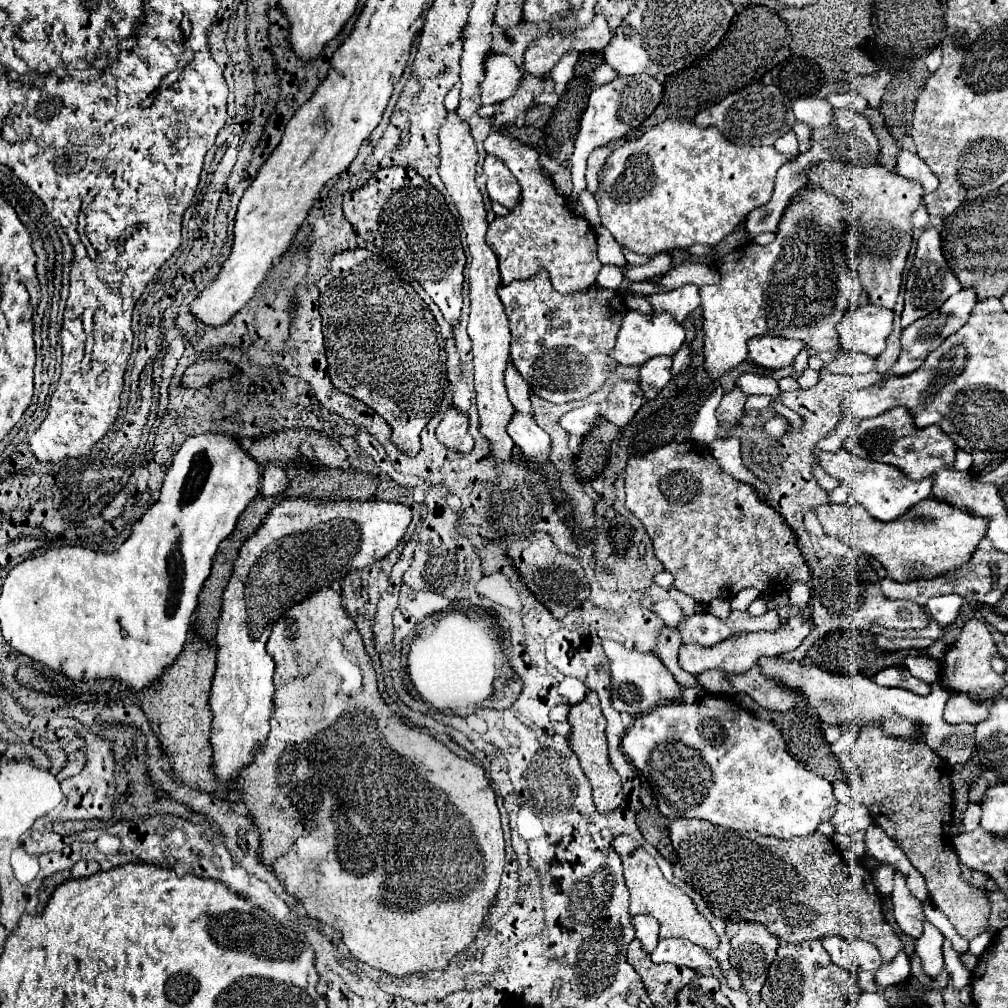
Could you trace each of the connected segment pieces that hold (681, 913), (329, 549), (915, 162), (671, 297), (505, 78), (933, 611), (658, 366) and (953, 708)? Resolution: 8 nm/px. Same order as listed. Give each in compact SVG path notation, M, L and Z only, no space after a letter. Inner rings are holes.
M618 836L612 844L622 858L624 880L630 890L630 914L654 916L660 922L660 938L686 938L692 944L698 944L706 950L716 950L720 940L712 930L710 922L696 910L696 904L692 902L692 898L686 896L686 892L682 892L662 876L656 860L632 836Z
M280 496L276 500L276 508L268 512L264 524L252 534L238 552L238 560L234 562L234 572L228 580L228 586L222 594L222 614L218 618L216 632L216 672L210 692L210 708L212 708L212 774L216 780L230 784L238 778L238 772L248 768L258 754L258 746L268 738L270 718L272 718L272 694L274 694L274 662L272 656L264 650L266 640L270 636L272 624L292 608L302 602L312 592L322 586L330 586L336 580L342 580L346 574L358 568L366 568L376 560L384 558L390 550L398 546L406 528L412 520L412 512L408 506L398 502L384 500L288 500Z
M908 150L900 152L898 162L896 162L896 170L900 172L900 176L918 182L922 186L924 194L930 194L938 186L938 176L930 172L930 168L924 160L920 160L916 154L912 154Z
M682 286L682 288L676 288L674 292L652 294L644 298L650 302L652 312L668 312L678 324L684 322L686 316L700 306L700 296L696 286Z
M492 54L486 60L486 80L482 82L482 104L500 104L518 92L524 72L506 54Z
M946 594L938 598L930 598L926 604L926 610L930 618L940 622L940 626L946 626L946 616L958 616L962 606L962 596L956 594Z
M656 356L640 368L640 388L646 398L656 398L672 378L672 358Z
M953 693L944 708L944 720L948 720L950 724L978 722L986 718L988 718L988 704L976 704L966 694Z

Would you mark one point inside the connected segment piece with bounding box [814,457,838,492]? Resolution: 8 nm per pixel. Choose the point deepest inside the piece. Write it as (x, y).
(827, 482)

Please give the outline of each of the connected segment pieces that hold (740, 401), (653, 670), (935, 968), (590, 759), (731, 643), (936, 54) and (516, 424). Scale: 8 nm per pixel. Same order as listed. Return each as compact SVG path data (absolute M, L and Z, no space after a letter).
M736 386L734 390L726 392L720 400L720 406L716 410L716 416L720 420L720 424L724 426L730 426L730 424L736 424L742 420L742 414L744 414L744 404L746 404L746 398L748 394L742 392L740 386Z
M606 640L604 652L610 658L612 664L612 706L618 712L628 712L628 714L644 714L654 706L672 702L682 698L682 686L674 680L674 676L660 664L660 658L656 654L642 654L636 650L626 650L618 642Z
M924 922L924 934L915 941L915 952L920 958L922 970L930 978L936 978L944 967L942 942L944 942L942 932L930 922Z
M588 692L586 698L582 702L578 702L576 706L572 706L568 720L572 724L572 734L570 734L570 746L576 752L576 756L580 758L582 770L584 774L590 778L592 790L594 790L594 804L600 812L608 812L620 806L622 802L622 782L618 772L610 766L608 760L608 740L606 740L606 720L600 712L600 700L596 696L596 692Z
M796 614L796 616L788 618L788 622L782 624L776 632L754 632L754 634L744 634L740 638L726 638L710 648L700 646L700 644L682 644L678 660L680 660L682 670L686 670L690 674L700 674L700 672L706 672L712 668L724 670L728 674L742 674L742 672L748 672L762 656L778 656L778 654L794 650L810 634L810 630L812 630L812 622L804 620L800 614Z
M940 46L938 48L934 48L932 52L930 52L925 58L925 64L928 70L931 73L934 73L938 70L938 66L940 66L940 62L942 62L942 50L940 50Z
M514 412L512 422L508 422L508 434L528 464L538 464L548 458L550 436L536 424L532 414Z

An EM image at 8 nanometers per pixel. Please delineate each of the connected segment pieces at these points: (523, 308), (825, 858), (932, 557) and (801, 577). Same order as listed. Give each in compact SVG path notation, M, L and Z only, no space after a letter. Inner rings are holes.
M542 270L536 272L532 280L518 280L504 286L504 290L498 290L498 296L510 320L510 358L534 394L552 404L566 404L590 396L614 376L620 364L616 364L608 352L612 344L616 344L620 320L630 312L626 298L632 296L632 292L604 288L594 282L592 288L584 292L562 296L552 288L552 282L548 282L548 272Z
M674 818L670 822L670 838L676 854L672 860L674 874L698 890L718 918L762 922L772 934L794 944L814 938L820 938L822 944L822 938L832 936L840 936L840 940L866 940L882 952L884 962L890 962L900 950L904 950L900 936L882 916L880 894L874 886L872 872L866 870L866 866L850 868L834 842L820 832L808 834L804 838L776 840L758 832L726 830L706 820Z
M934 498L922 500L916 508L908 508L900 520L888 524L868 516L860 504L822 504L816 508L816 516L824 534L840 538L844 544L856 546L864 554L876 558L896 582L910 582L918 578L928 580L960 568L968 562L986 532L986 522L982 518Z
M686 440L686 442L672 442L672 444L664 444L660 448L654 448L652 452L646 452L644 456L632 456L632 460L628 460L626 464L626 508L640 518L640 522L646 526L648 536L652 538L652 546L654 546L654 554L656 558L664 564L664 568L668 572L674 574L674 588L678 588L680 592L692 596L696 602L700 604L710 604L714 598L724 598L724 600L732 600L740 590L744 588L756 588L760 590L762 596L776 596L782 592L788 592L792 584L800 582L800 584L808 584L812 580L812 572L806 564L806 560L802 558L798 546L796 546L796 538L792 528L786 524L786 520L774 510L770 508L764 500L760 500L760 496L756 496L756 490L744 482L738 482L736 478L728 476L728 472L724 472L718 464L716 458L712 456L710 448L704 444L696 444L694 440Z

